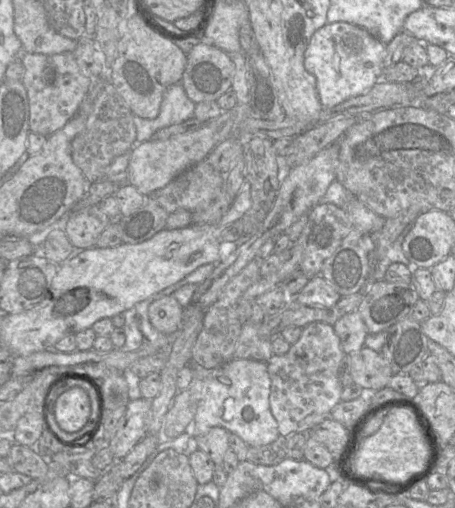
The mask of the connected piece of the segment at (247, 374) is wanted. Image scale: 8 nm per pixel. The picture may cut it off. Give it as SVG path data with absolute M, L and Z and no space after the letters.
M231 359L214 369L197 369L205 378L205 393L200 400L193 419L192 447L195 438L206 434L214 427L222 427L238 435L248 446L263 446L274 442L279 436L278 423L270 408L271 378L267 363L254 359Z

